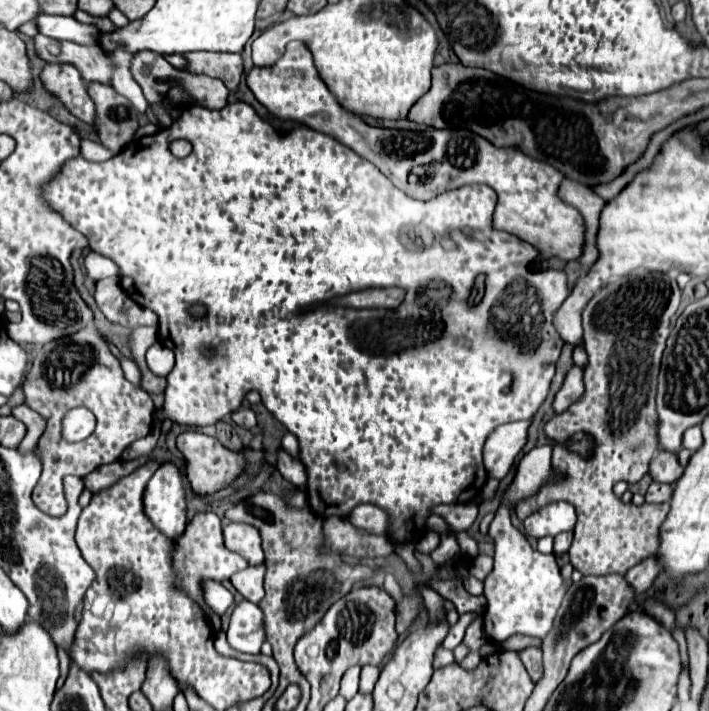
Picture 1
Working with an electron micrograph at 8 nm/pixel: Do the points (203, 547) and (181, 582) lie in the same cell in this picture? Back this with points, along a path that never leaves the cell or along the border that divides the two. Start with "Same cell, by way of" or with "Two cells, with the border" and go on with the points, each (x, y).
Same cell, by way of (200, 569)

